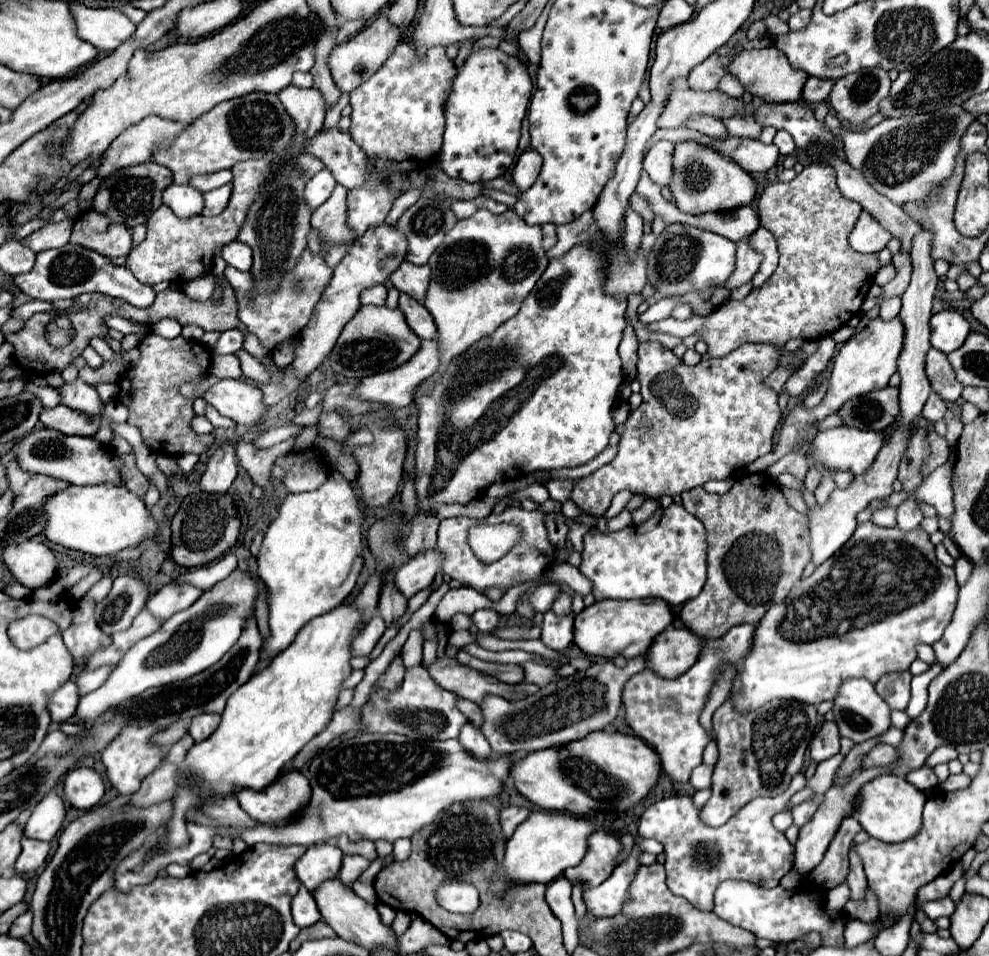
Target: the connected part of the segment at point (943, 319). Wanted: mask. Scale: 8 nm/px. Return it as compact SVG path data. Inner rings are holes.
M956 310L936 312L930 320L930 342L944 354L960 348L970 334L970 322Z

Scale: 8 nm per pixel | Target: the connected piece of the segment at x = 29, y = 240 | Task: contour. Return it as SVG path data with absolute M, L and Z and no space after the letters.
M62 220L58 224L48 224L48 226L32 232L30 236L22 238L20 242L38 254L42 250L60 248L60 246L68 244L70 232L72 232L72 220Z

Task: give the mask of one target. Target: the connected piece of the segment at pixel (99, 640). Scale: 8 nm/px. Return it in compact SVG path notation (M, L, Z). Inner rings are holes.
M80 600L72 612L72 624L64 632L64 644L68 646L78 666L84 666L92 650L108 646L108 636L96 624L94 606L94 600Z

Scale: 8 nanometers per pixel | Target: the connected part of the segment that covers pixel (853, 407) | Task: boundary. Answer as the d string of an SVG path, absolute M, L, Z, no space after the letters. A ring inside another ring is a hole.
M888 386L882 390L874 390L872 394L854 398L846 402L838 414L848 426L862 430L886 430L896 422L900 414L898 388Z

